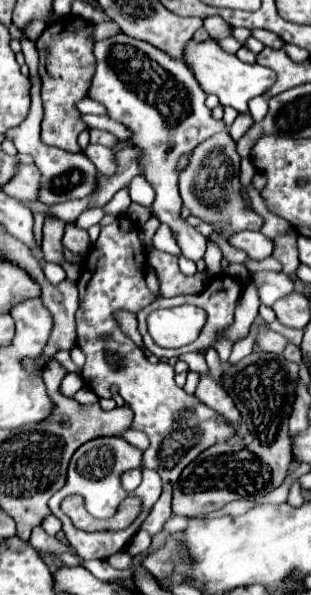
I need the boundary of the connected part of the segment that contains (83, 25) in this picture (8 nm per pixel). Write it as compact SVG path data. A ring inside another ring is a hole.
M62 16L54 24L50 24L42 36L36 40L36 48L40 54L40 78L42 78L42 142L48 146L56 146L68 152L80 152L78 134L86 128L80 120L80 112L74 104L86 98L92 74L94 74L94 54L92 54L92 38L90 24L78 16Z

